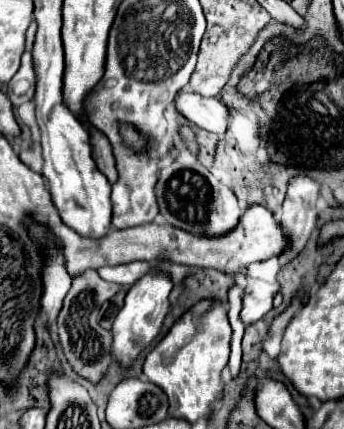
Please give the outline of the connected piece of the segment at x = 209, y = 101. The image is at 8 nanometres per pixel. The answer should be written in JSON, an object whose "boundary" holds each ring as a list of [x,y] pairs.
{"boundary":[[[182,88],[176,94],[176,110],[190,120],[192,124],[196,124],[202,130],[214,132],[214,134],[224,134],[226,132],[226,120],[228,120],[228,108],[224,106],[224,102],[216,100],[216,98],[206,98],[202,94],[196,94],[192,90]]]}

